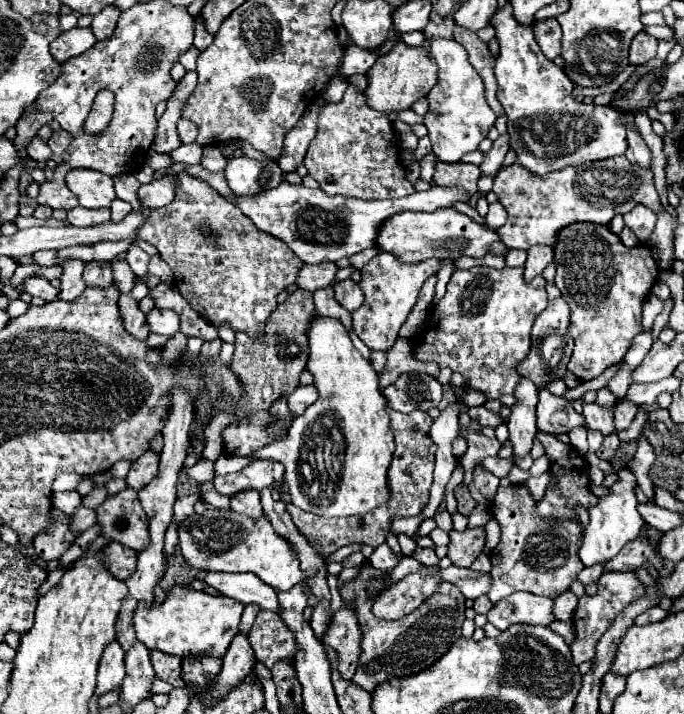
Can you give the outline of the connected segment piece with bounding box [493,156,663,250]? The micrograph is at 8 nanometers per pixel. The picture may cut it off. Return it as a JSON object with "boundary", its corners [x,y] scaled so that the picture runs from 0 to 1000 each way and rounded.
{"boundary":[[[914,218],[887,221],[879,227],[829,232],[800,246],[782,246],[762,230],[738,232],[727,241],[721,252],[721,269],[738,289],[744,305],[735,319],[730,319],[732,336],[744,347],[770,350],[779,342],[811,339],[814,322],[832,311],[873,311],[890,314],[896,303],[917,300],[928,286],[943,286],[958,300],[969,297],[963,272],[955,261],[955,244],[949,238],[925,238]]]}

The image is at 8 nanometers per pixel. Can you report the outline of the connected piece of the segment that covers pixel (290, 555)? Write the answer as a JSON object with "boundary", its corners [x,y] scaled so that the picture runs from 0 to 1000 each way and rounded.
{"boundary":[[[300,714],[297,720],[276,723],[262,734],[262,768],[279,796],[300,801],[370,801],[402,826],[423,826],[443,815],[446,832],[452,835],[449,810],[458,798],[440,798],[425,762],[402,748],[387,723],[367,728],[341,714]]]}

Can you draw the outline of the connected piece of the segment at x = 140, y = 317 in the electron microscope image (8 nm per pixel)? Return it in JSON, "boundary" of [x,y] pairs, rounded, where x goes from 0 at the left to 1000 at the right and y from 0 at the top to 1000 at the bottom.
{"boundary":[[[177,412],[174,437],[186,468],[192,468],[197,476],[212,476],[218,471],[218,459],[212,457],[212,440],[203,434],[203,423],[194,415]]]}

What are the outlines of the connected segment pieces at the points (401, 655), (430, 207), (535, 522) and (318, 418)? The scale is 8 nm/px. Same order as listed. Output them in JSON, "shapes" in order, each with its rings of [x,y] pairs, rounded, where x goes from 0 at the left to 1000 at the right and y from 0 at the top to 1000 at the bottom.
{"shapes":[[[[538,793],[519,812],[496,819],[501,840],[513,840],[522,849],[531,896],[528,896],[528,933],[522,936],[516,955],[531,961],[537,969],[545,969],[554,955],[563,955],[572,947],[595,947],[627,936],[639,922],[645,922],[659,908],[659,902],[668,894],[674,894],[674,877],[680,868],[680,835],[659,815],[645,815],[639,829],[592,866],[560,868],[545,863],[542,852],[548,839],[537,832],[535,821],[542,811],[554,805],[564,808],[556,798]]],[[[417,249],[399,266],[376,272],[376,277],[346,277],[346,289],[358,303],[390,328],[414,336],[446,370],[466,370],[472,364],[493,367],[510,361],[534,347],[551,347],[551,331],[563,308],[595,294],[633,297],[639,291],[656,291],[662,283],[683,283],[683,272],[659,272],[659,263],[630,261],[624,269],[607,269],[592,277],[572,280],[528,280],[513,275],[481,275],[472,266],[455,266],[443,258],[423,258]]],[[[747,678],[730,683],[718,703],[718,720],[732,737],[732,759],[715,773],[721,821],[712,835],[721,846],[759,826],[811,838],[826,829],[852,798],[849,784],[844,782],[849,737],[841,731],[808,731],[808,725],[791,725],[782,717],[782,700],[768,681]]],[[[461,440],[458,451],[452,451],[449,462],[452,473],[452,504],[449,518],[461,529],[461,541],[466,546],[466,557],[461,566],[455,566],[440,583],[428,588],[428,597],[423,599],[420,611],[414,616],[396,619],[367,639],[332,639],[323,636],[314,647],[314,664],[329,667],[338,661],[349,661],[358,653],[364,653],[370,644],[379,641],[399,641],[408,644],[417,653],[417,675],[423,678],[425,703],[446,714],[458,717],[475,725],[484,723],[522,723],[537,720],[557,703],[566,703],[569,686],[566,686],[566,655],[577,630],[577,619],[572,611],[569,583],[563,577],[563,555],[554,549],[551,538],[551,521],[545,518],[542,507],[528,499],[528,493],[516,485],[504,457],[493,445]]]]}

